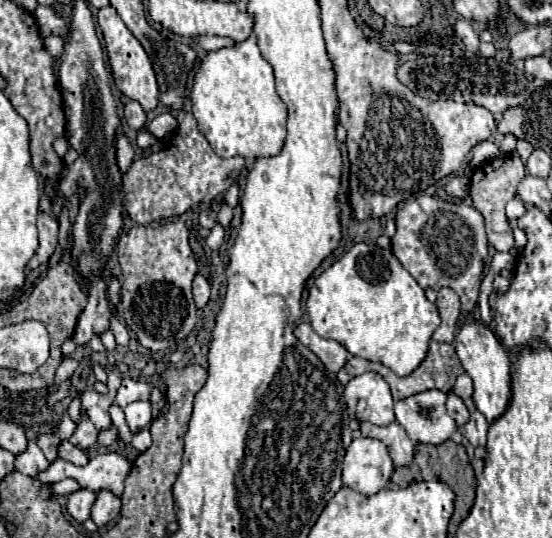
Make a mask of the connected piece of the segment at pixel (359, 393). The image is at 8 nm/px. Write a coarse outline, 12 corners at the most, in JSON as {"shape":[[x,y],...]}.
{"shape":[[379,374],[351,378],[343,396],[357,420],[395,422],[391,390]]}

